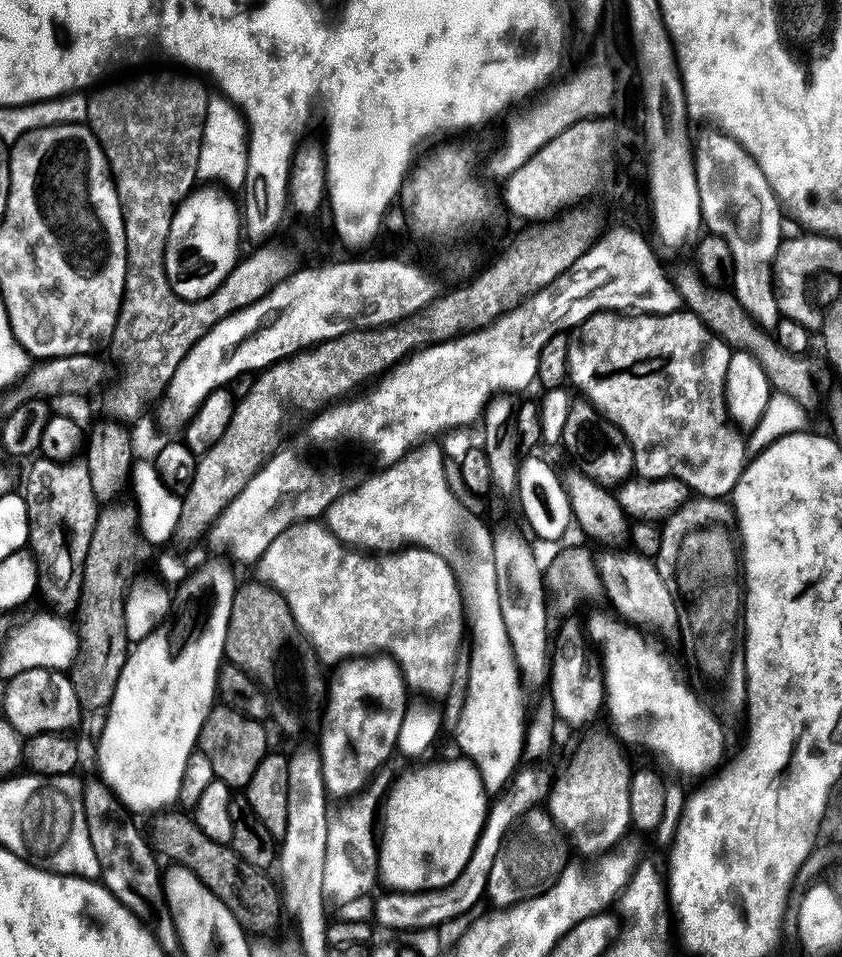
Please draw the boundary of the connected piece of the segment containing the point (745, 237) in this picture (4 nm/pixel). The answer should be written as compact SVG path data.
M716 128L704 130L697 135L694 150L703 225L729 243L734 260L732 291L764 331L775 333L782 315L774 294L771 266L784 241L783 205L759 164L730 135Z

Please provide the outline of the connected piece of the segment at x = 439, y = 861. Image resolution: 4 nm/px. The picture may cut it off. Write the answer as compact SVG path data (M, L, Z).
M459 758L460 760L444 760L441 764L424 764L421 768L412 768L409 772L404 772L396 780L396 785L392 788L392 793L382 804L382 822L384 818L384 836L379 837L379 879L383 882L386 889L393 893L422 893L430 892L432 889L443 889L450 887L456 879L458 879L467 868L467 864L471 860L471 856L475 854L475 850L480 842L480 837L483 835L485 825L489 820L490 793L484 788L482 774L476 765L468 758Z

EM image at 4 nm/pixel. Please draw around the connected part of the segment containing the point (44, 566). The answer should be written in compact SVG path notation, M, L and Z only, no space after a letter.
M45 458L35 461L28 476L26 499L29 506L30 551L39 564L39 587L43 589L44 600L53 613L68 618L80 606L80 591L84 585L86 554L90 554L90 538L94 538L94 526L98 522L102 508L96 502L94 486L90 486L90 470L87 463L60 463Z

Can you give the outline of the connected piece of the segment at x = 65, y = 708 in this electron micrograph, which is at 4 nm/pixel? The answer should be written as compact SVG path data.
M50 669L27 670L7 681L4 692L6 719L21 737L31 738L47 732L71 733L80 724L82 709L71 675Z

